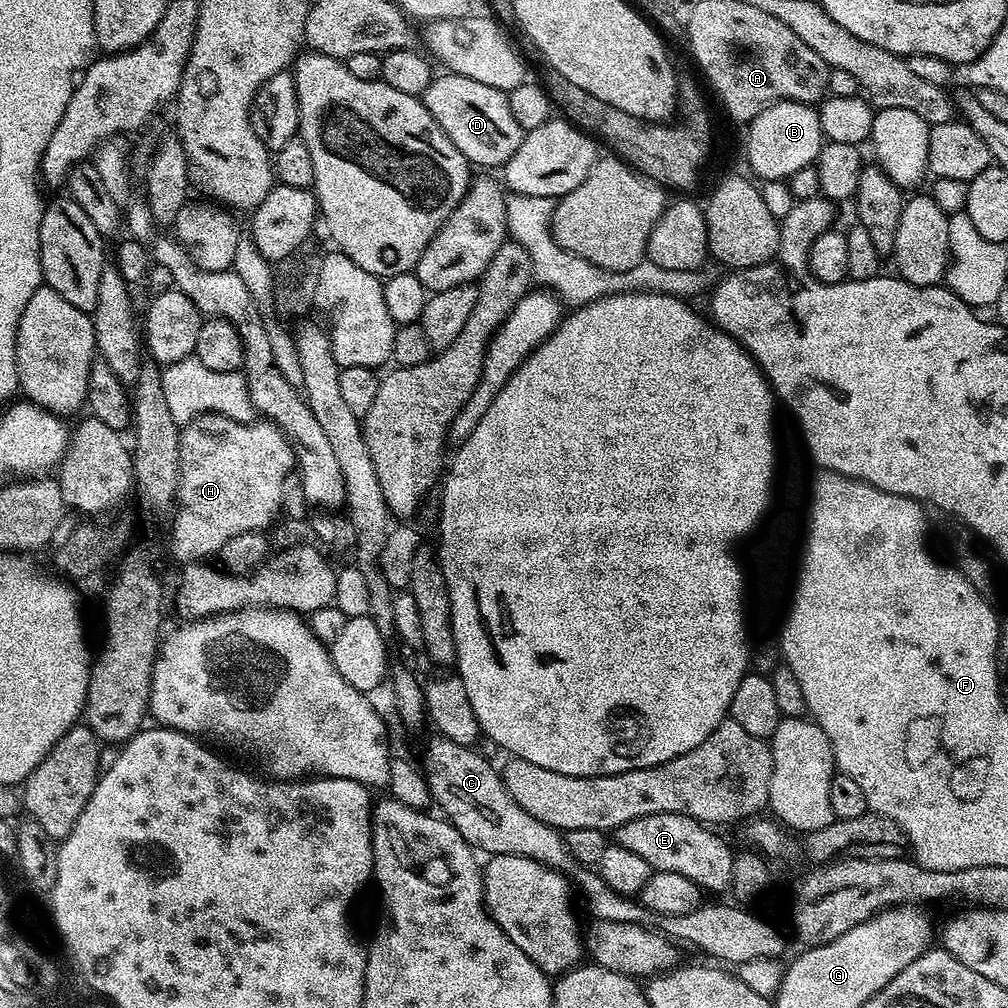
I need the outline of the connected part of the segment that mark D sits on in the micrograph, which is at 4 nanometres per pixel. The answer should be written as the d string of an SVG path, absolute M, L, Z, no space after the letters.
M456 72L443 75L437 75L430 86L426 86L422 97L426 110L448 135L450 142L462 150L469 165L481 164L484 170L499 169L514 150L518 150L525 133L510 114L508 93L494 90L494 86L485 86L483 82L474 82L474 78L466 78Z

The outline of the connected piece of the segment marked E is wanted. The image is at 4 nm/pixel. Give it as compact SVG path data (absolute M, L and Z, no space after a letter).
M663 812L662 814L639 816L630 822L626 822L621 828L615 829L614 840L615 843L626 846L626 850L631 850L634 854L640 855L645 862L650 862L650 866L655 871L682 874L682 878L690 878L690 882L694 882L705 893L727 893L732 886L734 852L733 849L728 849L728 844L722 837L715 836L712 832L715 831L709 825L700 823L692 816Z

